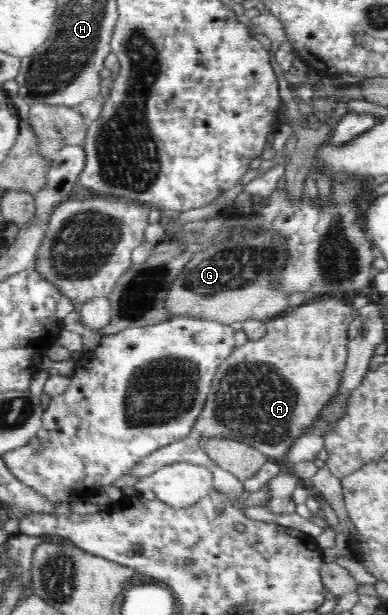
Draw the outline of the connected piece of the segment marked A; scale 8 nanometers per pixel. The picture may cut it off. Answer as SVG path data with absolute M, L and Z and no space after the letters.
M334 296L306 300L302 305L287 311L290 313L265 320L266 335L256 341L249 339L246 344L234 347L230 357L218 367L204 409L198 415L198 421L192 427L190 435L146 455L143 461L132 467L128 475L138 478L148 477L164 465L186 461L208 468L212 472L213 488L229 499L238 499L244 491L243 483L235 475L220 469L208 457L200 447L201 440L232 439L256 448L269 459L282 459L285 456L294 441L318 421L322 409L330 401L334 401L334 395L338 393L340 387L342 373L346 369L347 345L350 340L348 325L358 316L357 309L350 305L349 298Z

